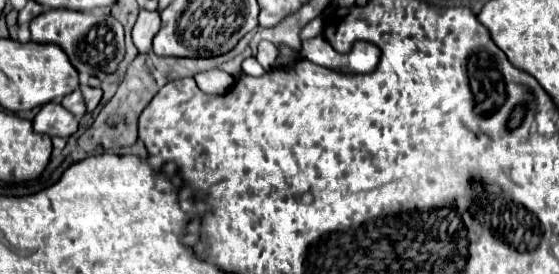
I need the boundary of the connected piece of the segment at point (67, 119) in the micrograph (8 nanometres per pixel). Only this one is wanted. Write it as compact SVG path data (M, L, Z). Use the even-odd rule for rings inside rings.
M47 103L41 107L41 111L33 119L33 129L37 133L49 133L59 137L71 137L79 129L79 119L61 107L61 103Z

